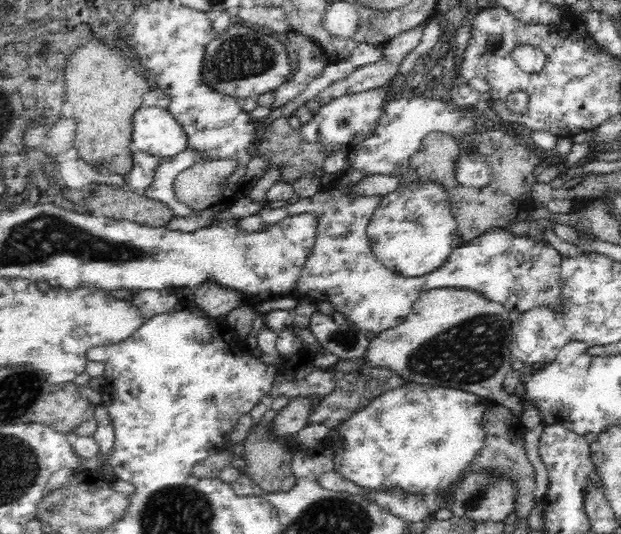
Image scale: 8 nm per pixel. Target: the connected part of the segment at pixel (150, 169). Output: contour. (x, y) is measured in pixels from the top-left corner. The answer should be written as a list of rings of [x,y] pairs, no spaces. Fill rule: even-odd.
[[[146,152],[134,153],[132,171],[123,175],[122,187],[136,195],[146,196],[148,187],[154,183],[155,171],[159,165],[160,160],[155,155],[148,155]]]

